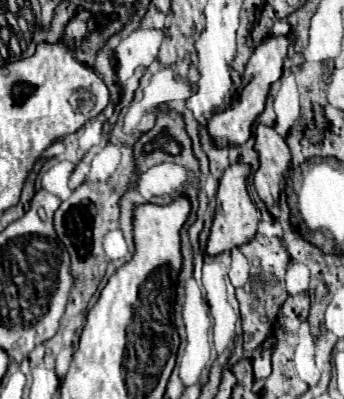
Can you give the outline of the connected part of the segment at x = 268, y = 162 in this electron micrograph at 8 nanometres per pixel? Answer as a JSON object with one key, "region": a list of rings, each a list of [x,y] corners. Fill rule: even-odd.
{"region":[[[258,126],[256,150],[260,154],[260,168],[254,174],[254,186],[260,200],[270,208],[280,200],[280,182],[290,166],[290,150],[274,128]]]}

